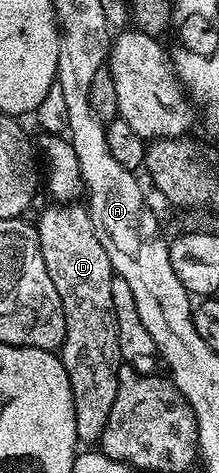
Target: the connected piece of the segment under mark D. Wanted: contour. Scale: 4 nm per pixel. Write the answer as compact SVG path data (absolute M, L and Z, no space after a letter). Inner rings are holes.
M53 204L35 222L37 239L47 266L47 276L55 284L65 313L65 339L59 351L61 363L71 384L75 404L77 440L81 444L97 444L105 433L105 425L113 406L119 401L117 373L123 367L115 300L111 296L113 279L111 260L103 252L103 244L95 236L88 209L81 204Z

